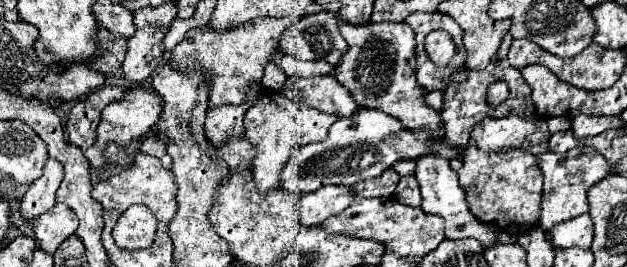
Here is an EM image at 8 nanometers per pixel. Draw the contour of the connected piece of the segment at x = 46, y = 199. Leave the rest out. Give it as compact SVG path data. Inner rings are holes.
M48 160L44 174L30 184L20 202L20 214L24 220L34 220L56 204L56 190L62 182L62 166L56 160Z

